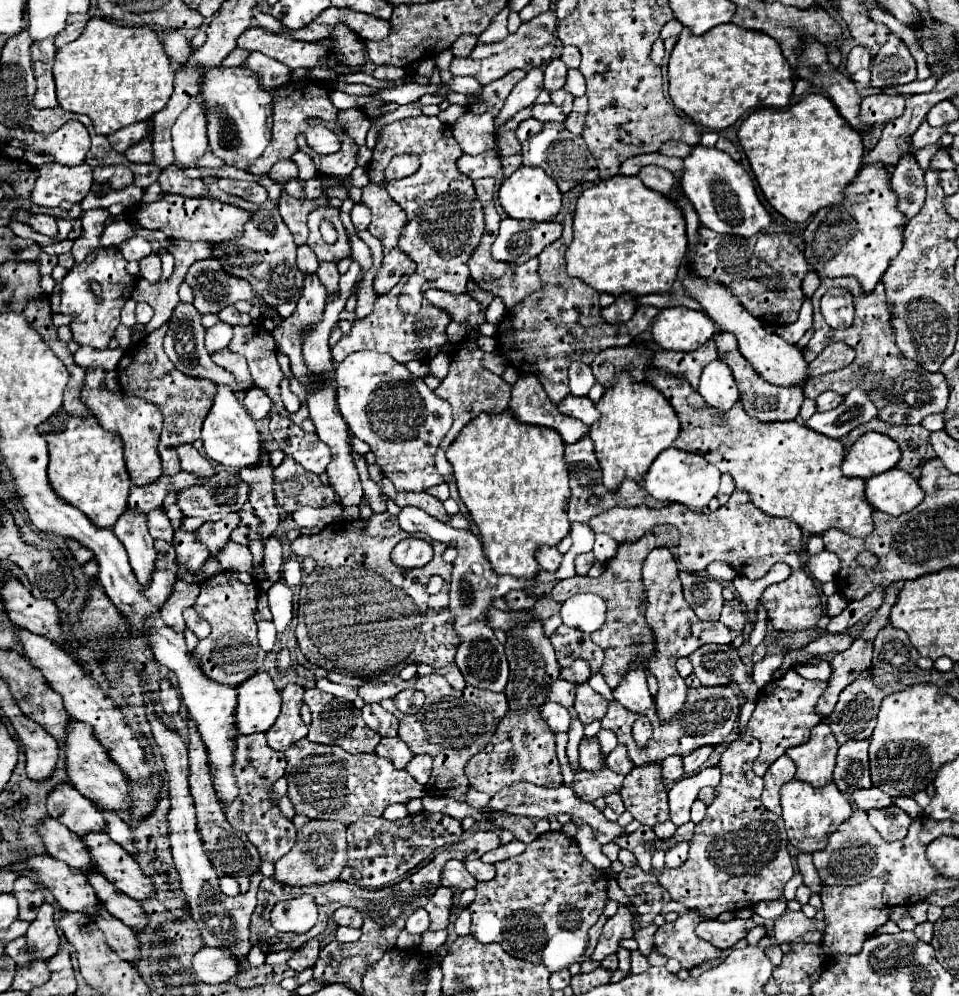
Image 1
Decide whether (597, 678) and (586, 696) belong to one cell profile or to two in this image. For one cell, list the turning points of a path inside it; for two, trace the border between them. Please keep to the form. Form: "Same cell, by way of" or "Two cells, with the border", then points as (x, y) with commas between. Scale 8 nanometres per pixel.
Two cells, with the border (587, 683), (589, 684), (589, 686), (592, 686), (599, 694), (602, 694), (610, 703)

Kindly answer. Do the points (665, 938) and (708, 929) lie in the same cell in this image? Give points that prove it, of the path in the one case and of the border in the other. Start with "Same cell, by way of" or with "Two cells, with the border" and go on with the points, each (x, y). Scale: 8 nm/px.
Two cells, with the border (700, 918), (700, 922), (695, 928), (695, 934), (723, 951)

